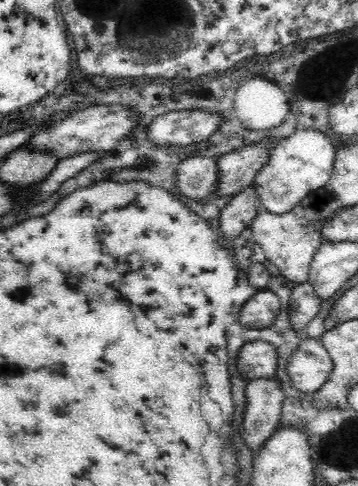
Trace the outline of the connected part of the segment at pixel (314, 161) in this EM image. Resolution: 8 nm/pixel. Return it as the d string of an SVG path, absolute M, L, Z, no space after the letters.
M298 130L290 137L280 139L268 153L268 161L252 179L252 188L258 196L258 209L276 215L292 211L310 192L323 188L330 179L334 165L334 146L322 132Z

